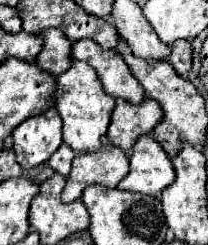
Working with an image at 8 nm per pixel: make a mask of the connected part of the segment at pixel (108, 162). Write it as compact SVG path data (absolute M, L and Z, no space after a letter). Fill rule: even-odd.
M102 137L102 149L94 153L76 153L72 161L70 177L62 191L62 201L72 203L80 199L82 189L90 183L100 183L106 187L116 187L122 177L128 173L128 157L116 145L110 145Z

